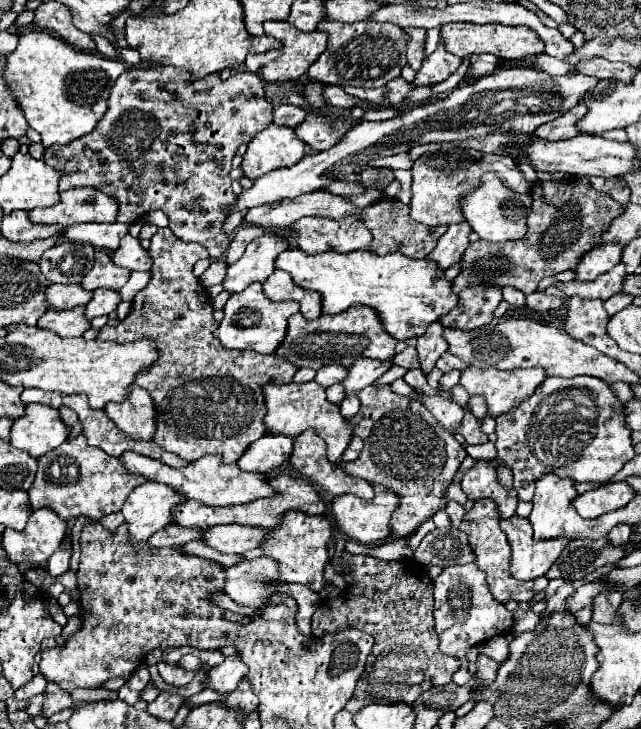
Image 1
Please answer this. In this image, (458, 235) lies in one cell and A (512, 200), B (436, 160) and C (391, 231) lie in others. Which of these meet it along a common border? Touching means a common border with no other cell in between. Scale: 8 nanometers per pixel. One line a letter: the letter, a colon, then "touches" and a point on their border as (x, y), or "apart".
A: touches (469, 225)
B: touches (456, 222)
C: touches (437, 241)

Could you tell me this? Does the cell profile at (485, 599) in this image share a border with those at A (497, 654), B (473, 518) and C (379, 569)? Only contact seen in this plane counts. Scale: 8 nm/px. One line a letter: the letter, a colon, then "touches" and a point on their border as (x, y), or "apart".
A: touches (493, 637)
B: touches (494, 596)
C: touches (434, 628)

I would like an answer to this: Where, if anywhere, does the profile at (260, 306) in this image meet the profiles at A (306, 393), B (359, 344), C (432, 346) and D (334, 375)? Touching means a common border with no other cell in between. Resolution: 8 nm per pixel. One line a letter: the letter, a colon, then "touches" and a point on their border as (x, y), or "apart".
A: apart
B: touches (285, 331)
C: apart
D: apart

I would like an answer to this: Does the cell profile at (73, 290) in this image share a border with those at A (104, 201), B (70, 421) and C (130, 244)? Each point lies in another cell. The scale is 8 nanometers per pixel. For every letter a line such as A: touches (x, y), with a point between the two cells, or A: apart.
A: apart
B: apart
C: apart

